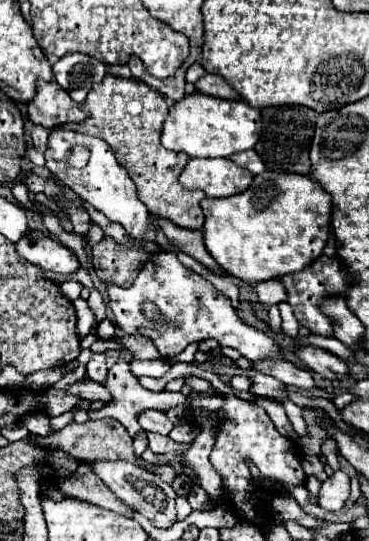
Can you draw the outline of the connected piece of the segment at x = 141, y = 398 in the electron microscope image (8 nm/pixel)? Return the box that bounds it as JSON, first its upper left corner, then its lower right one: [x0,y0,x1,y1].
[97,359,191,439]

